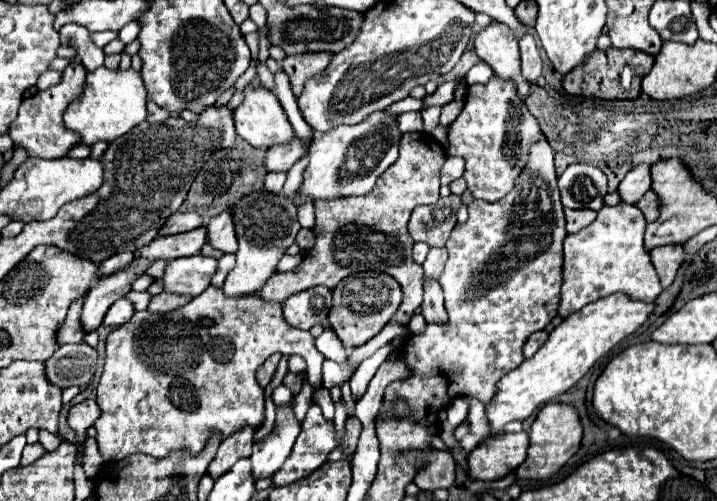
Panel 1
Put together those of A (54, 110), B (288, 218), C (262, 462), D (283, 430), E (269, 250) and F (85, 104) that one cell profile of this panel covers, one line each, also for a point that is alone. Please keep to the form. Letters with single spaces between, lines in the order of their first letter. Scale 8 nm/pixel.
A
B E
C D
F

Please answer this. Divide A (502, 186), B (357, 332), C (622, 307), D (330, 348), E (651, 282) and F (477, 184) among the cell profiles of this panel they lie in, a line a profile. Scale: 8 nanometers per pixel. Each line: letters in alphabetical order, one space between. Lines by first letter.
A F
B
C
D
E

